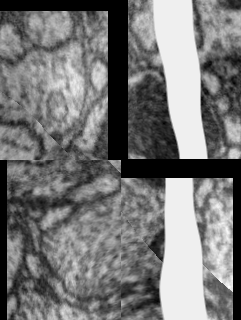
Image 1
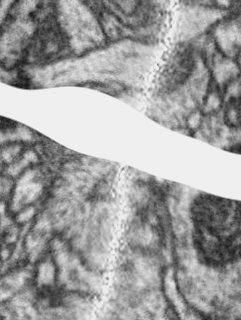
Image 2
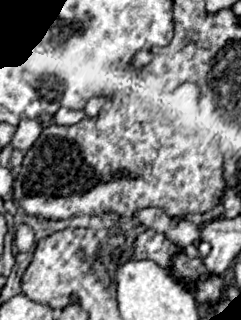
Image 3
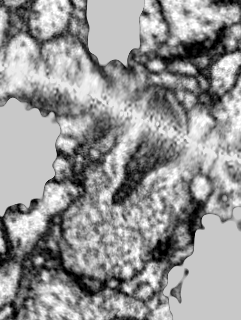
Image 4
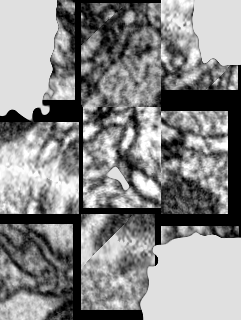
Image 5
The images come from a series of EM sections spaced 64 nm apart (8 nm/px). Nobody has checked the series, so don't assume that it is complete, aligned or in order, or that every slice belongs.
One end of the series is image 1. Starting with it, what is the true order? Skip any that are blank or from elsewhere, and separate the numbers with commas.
1, 3, 4, 5, 2

